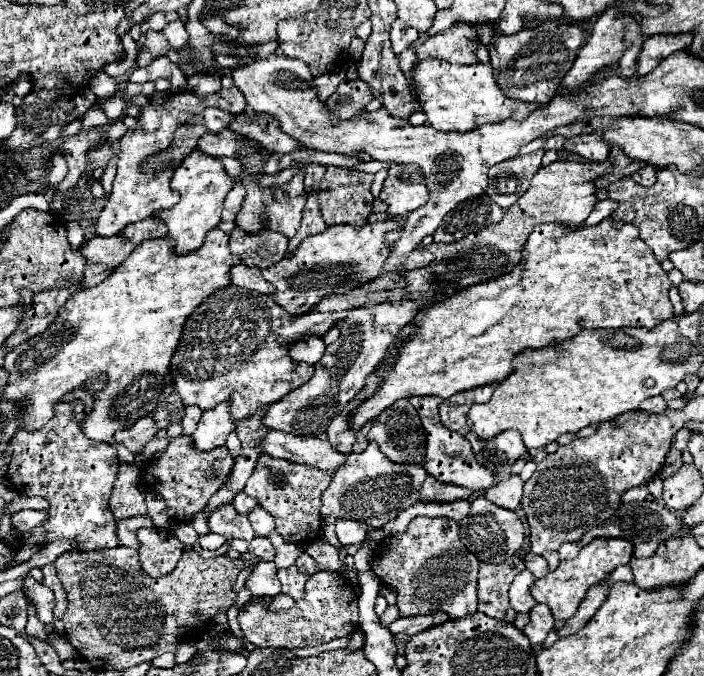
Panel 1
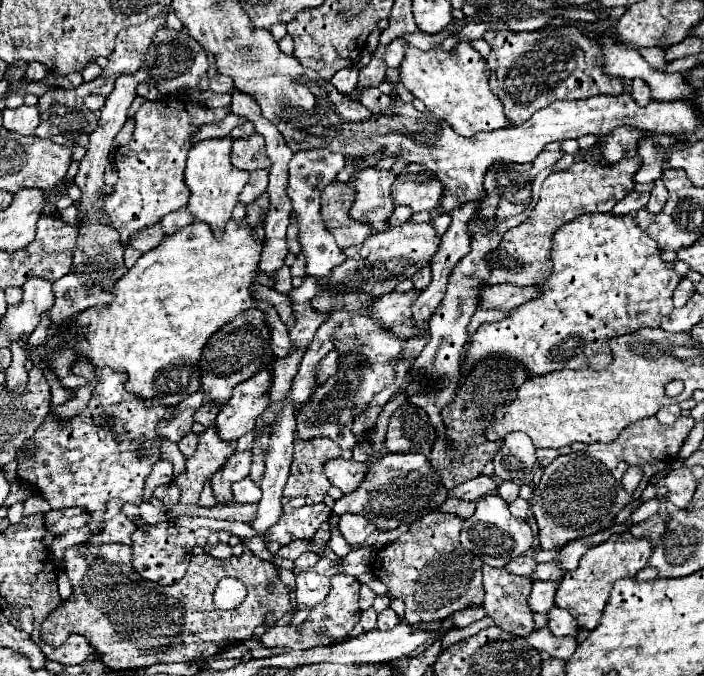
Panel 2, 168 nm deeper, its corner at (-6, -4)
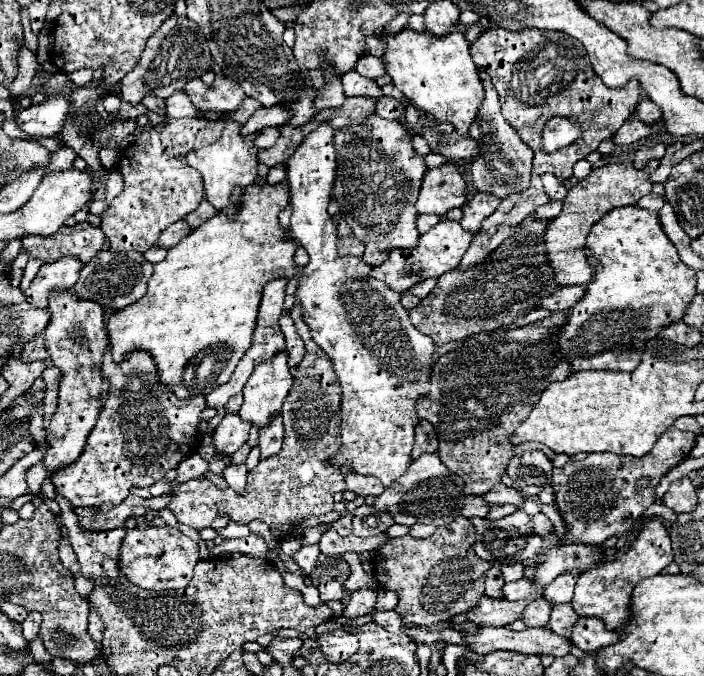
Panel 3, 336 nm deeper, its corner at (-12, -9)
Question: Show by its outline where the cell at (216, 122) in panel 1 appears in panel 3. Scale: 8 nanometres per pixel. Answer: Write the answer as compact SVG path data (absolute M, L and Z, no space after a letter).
M264 128L254 140L254 144L258 148L272 148L272 144L276 144L278 138L280 138L280 128Z

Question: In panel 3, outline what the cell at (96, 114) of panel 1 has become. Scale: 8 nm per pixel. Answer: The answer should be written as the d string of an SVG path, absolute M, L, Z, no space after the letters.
M60 148L50 154L50 164L48 170L64 170L72 166L72 160L76 158L76 152L72 148Z

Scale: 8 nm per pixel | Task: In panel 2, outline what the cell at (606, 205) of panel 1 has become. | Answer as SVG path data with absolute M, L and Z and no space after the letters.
M632 191L632 193L628 193L622 201L618 201L618 203L614 205L612 213L614 213L614 215L616 215L616 213L618 213L618 215L636 215L638 209L646 207L648 199L650 199L648 193L636 193L636 191Z

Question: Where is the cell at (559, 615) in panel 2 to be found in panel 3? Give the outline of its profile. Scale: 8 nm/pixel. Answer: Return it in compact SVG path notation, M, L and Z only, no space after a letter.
M580 618L572 630L572 638L570 638L580 650L584 652L594 652L598 648L616 644L616 640L620 640L618 632L610 632L604 626L604 620L600 618Z

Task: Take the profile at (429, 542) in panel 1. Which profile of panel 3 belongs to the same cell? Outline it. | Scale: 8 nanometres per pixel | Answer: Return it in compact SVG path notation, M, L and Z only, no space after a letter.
M456 516L450 524L440 526L432 536L428 538L390 538L386 546L372 552L372 564L374 564L374 578L384 590L394 590L400 596L400 602L396 606L396 612L402 616L402 622L406 626L432 626L438 622L448 622L460 612L472 610L480 596L484 594L484 576L492 568L488 560L480 560L476 552L472 552L472 540L476 536L476 528L470 524L468 518Z

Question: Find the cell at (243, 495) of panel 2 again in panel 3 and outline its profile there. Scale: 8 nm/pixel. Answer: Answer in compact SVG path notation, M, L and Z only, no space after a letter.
M230 464L228 468L224 468L224 472L222 472L222 476L224 476L224 480L228 482L228 486L230 488L234 488L236 492L242 492L242 488L244 488L244 484L246 484L246 474L248 474L248 470L246 470L246 464Z

